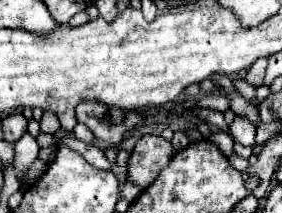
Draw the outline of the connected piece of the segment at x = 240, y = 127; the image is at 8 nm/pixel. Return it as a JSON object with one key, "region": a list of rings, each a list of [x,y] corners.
{"region":[[[236,117],[234,123],[232,123],[232,137],[246,145],[246,147],[252,147],[254,145],[254,135],[256,135],[256,123],[250,121],[250,119],[244,119],[244,117]]]}

